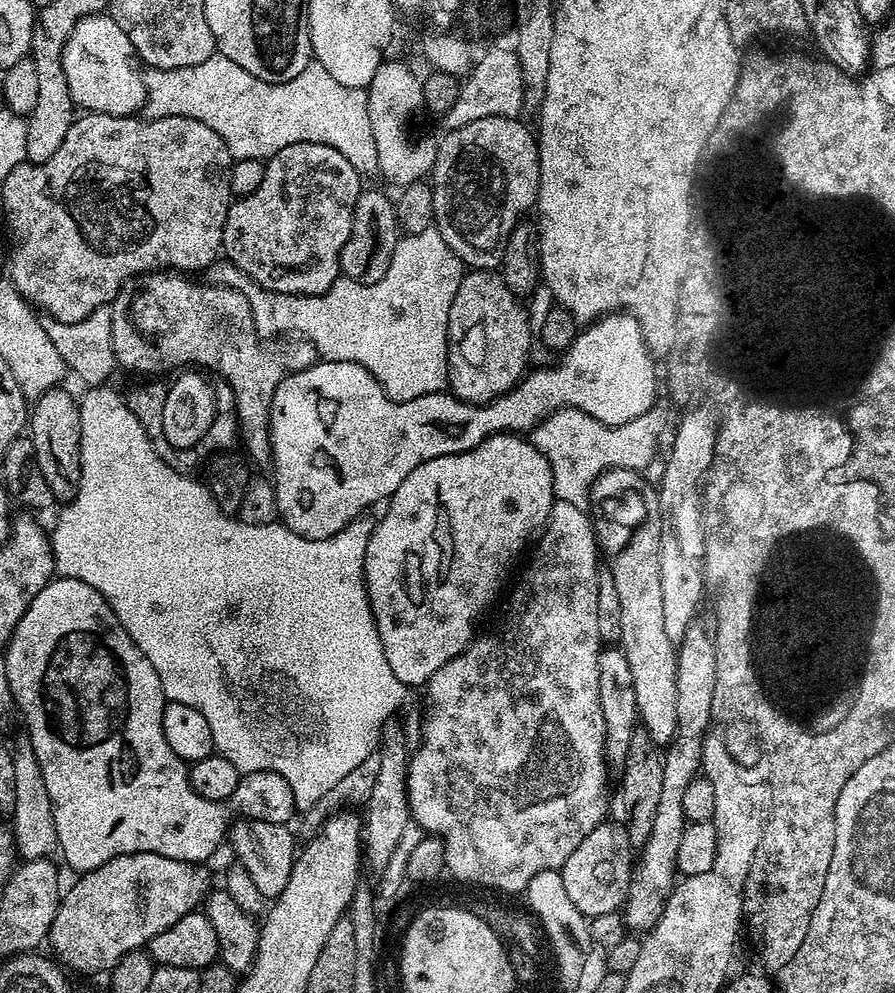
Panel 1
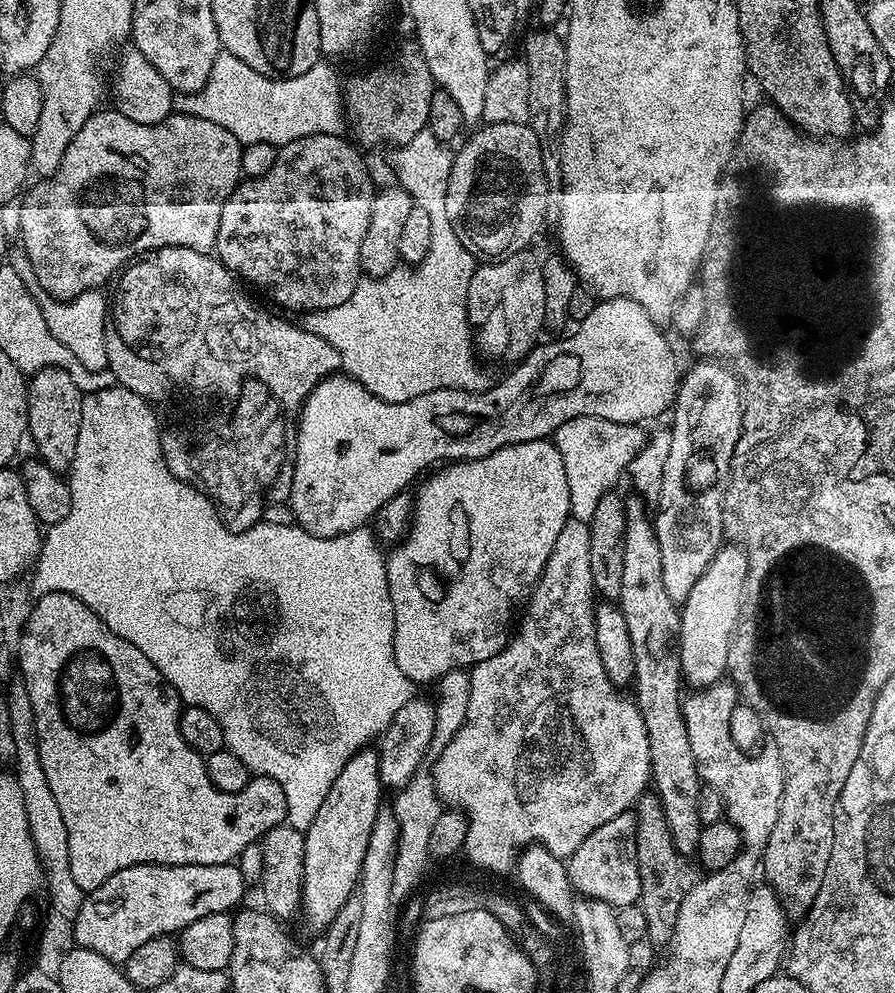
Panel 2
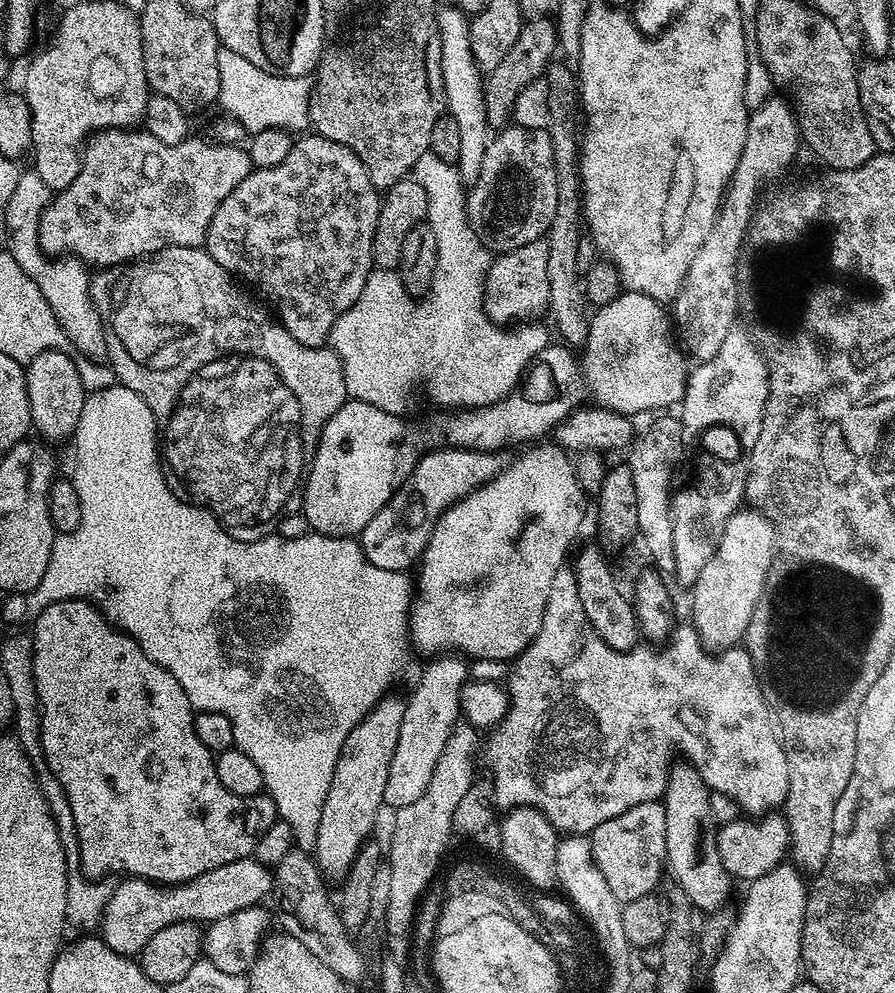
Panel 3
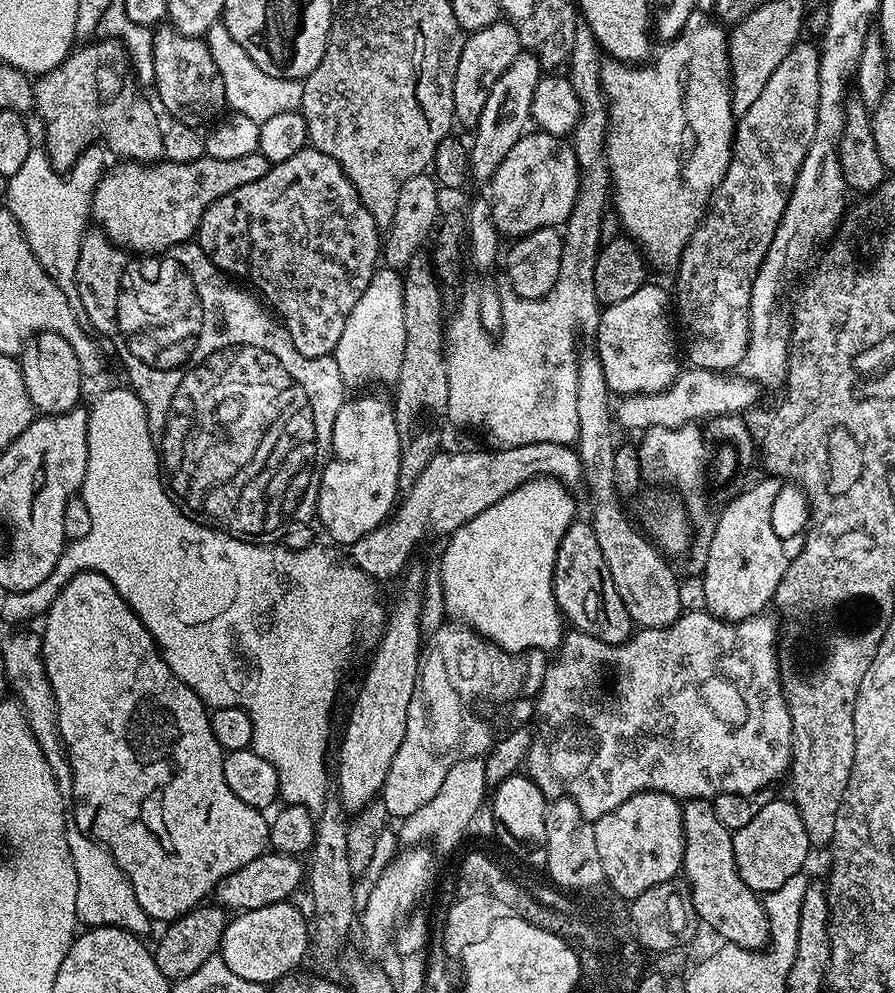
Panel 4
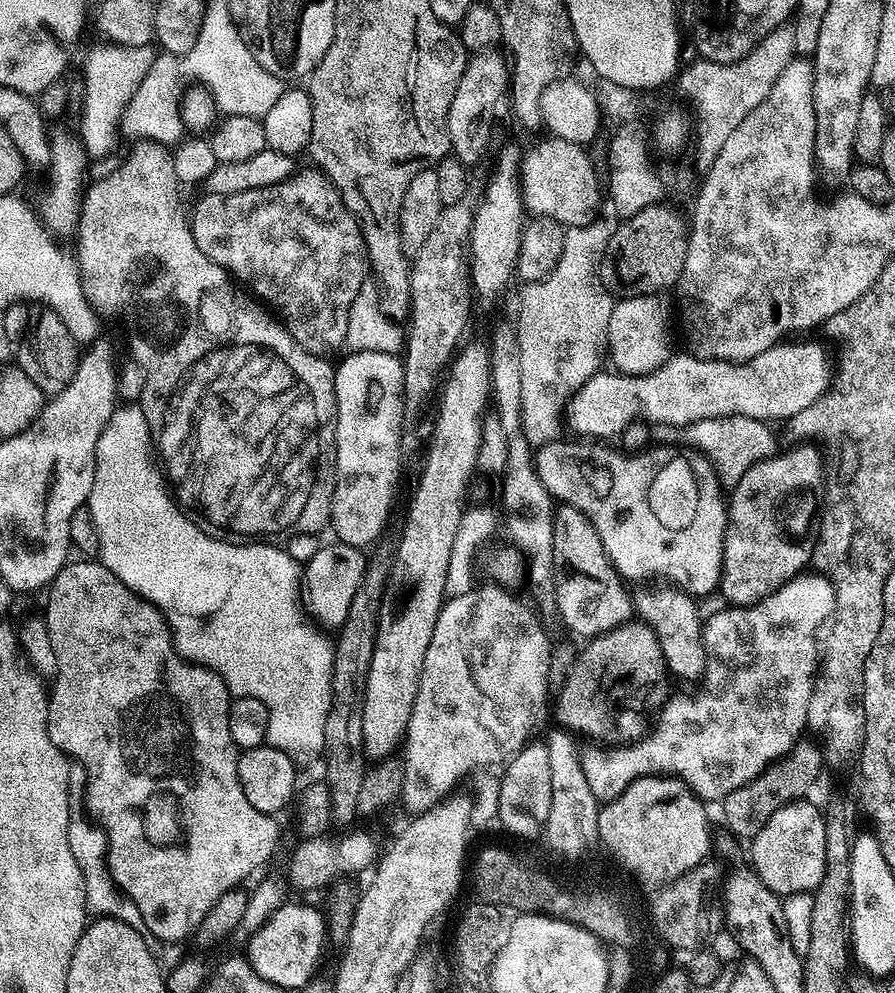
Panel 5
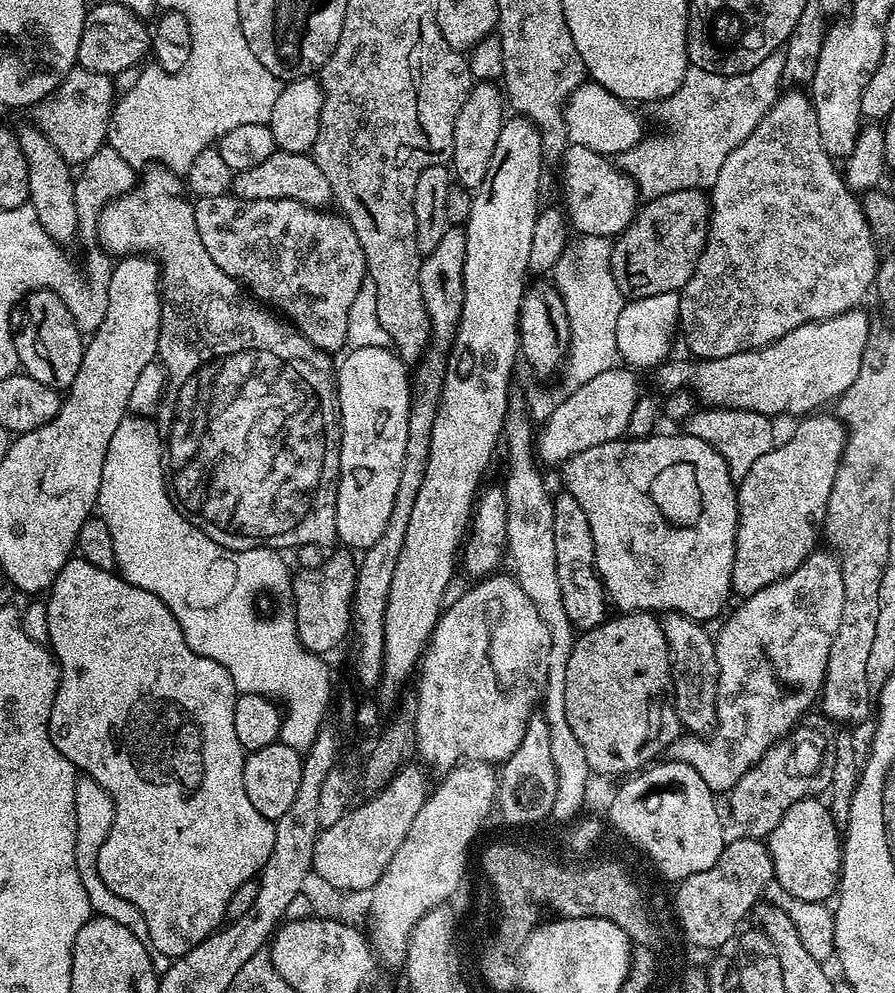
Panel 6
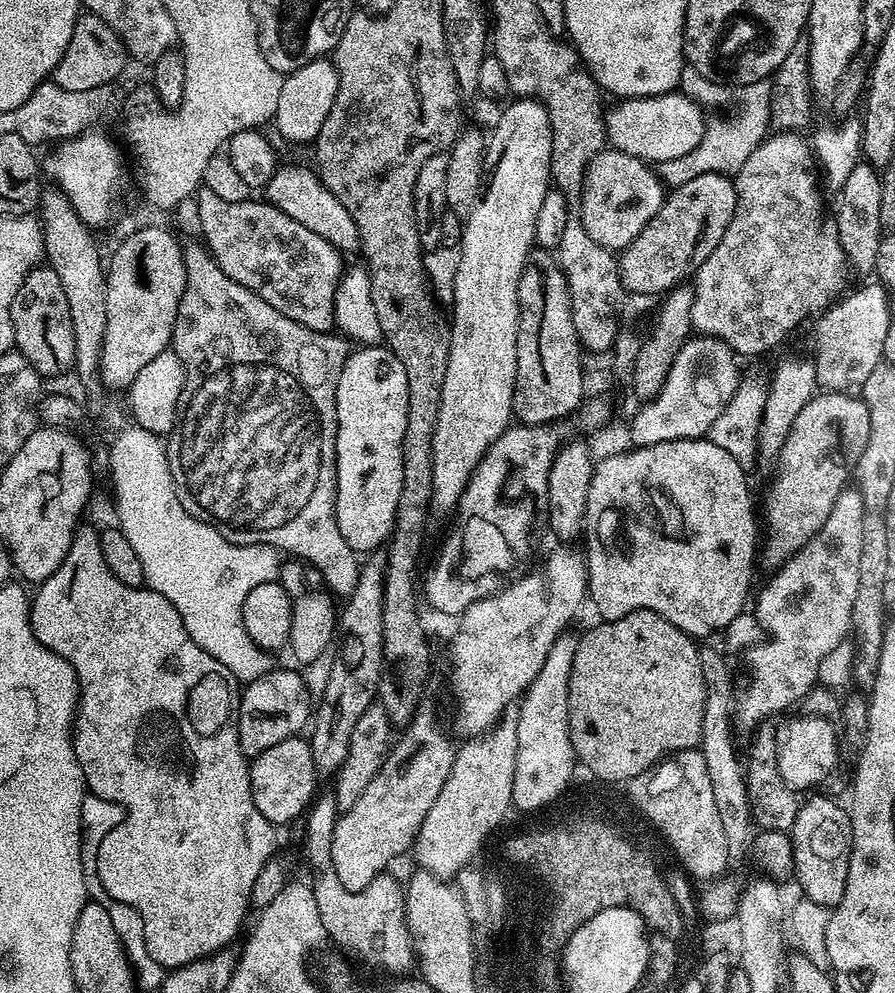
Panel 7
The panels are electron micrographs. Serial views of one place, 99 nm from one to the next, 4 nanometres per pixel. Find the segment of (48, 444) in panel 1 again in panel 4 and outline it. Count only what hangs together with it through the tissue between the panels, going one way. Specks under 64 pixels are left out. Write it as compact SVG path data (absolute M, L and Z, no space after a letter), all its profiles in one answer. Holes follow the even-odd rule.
M37 332L24 341L18 359L22 378L26 382L26 394L30 394L30 402L37 413L57 416L81 403L80 383L85 383L86 377L80 373L78 358L73 348L66 343L66 338L59 334Z

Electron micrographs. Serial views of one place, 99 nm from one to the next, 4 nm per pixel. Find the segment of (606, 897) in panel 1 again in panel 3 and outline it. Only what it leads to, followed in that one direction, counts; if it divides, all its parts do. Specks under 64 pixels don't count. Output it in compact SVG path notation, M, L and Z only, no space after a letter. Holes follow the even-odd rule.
M660 800L642 802L638 806L630 806L618 818L610 818L602 822L590 833L592 841L592 857L602 872L602 878L606 878L606 886L614 890L614 898L622 902L653 895L660 882L660 875L666 872L666 810Z

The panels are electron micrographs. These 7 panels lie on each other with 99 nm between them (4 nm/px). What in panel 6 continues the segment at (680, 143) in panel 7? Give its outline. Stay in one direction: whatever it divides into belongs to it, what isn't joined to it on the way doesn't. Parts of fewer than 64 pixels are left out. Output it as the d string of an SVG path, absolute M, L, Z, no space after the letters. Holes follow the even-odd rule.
M579 84L570 94L570 98L564 102L564 121L569 141L578 146L586 146L586 150L594 150L609 158L619 156L620 153L640 143L645 135L644 124L632 108L635 107L610 94L610 90L606 90L601 84Z

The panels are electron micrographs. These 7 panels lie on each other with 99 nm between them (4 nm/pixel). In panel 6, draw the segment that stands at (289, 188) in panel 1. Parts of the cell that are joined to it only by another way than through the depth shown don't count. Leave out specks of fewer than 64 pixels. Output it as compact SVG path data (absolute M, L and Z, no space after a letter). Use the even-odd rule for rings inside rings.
M231 194L214 198L202 196L195 205L194 218L198 222L202 246L206 246L210 258L214 258L220 269L240 281L255 299L275 309L287 323L324 352L336 354L340 347L343 349L347 345L346 318L368 275L368 267L362 254L362 242L358 242L358 234L354 234L343 215L312 208L297 200L243 200Z

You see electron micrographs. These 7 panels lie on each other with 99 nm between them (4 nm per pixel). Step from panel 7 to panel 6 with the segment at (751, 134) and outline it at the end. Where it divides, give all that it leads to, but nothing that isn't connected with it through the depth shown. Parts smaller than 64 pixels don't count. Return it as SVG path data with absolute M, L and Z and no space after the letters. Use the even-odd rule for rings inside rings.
M783 51L771 52L766 58L762 58L762 62L758 62L758 66L754 66L754 70L746 70L746 74L737 76L705 73L700 68L690 66L682 78L682 86L678 86L678 90L674 90L674 94L670 94L667 100L657 100L651 105L653 118L658 123L665 124L668 133L665 136L649 135L641 139L630 150L615 157L614 163L634 181L639 199L644 202L662 198L662 194L674 194L674 190L711 190L718 178L718 170L722 168L722 162L726 162L730 150L746 142L754 126L758 126L758 122L776 104L782 94L783 84Z

